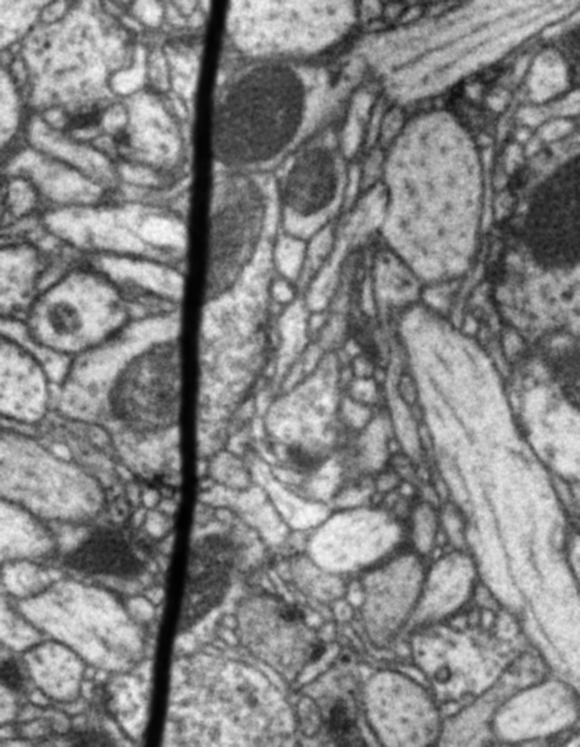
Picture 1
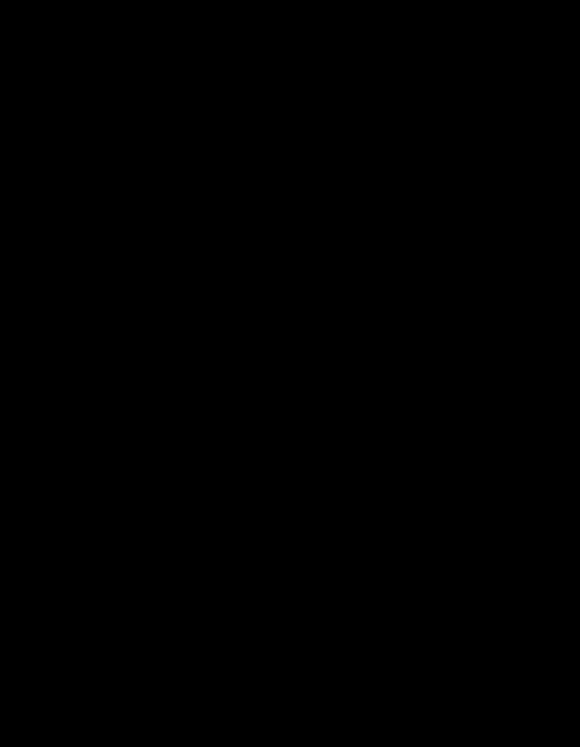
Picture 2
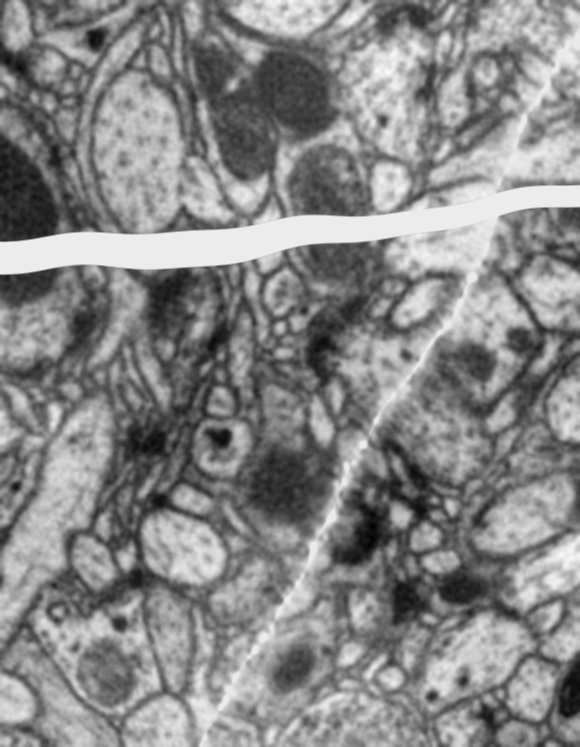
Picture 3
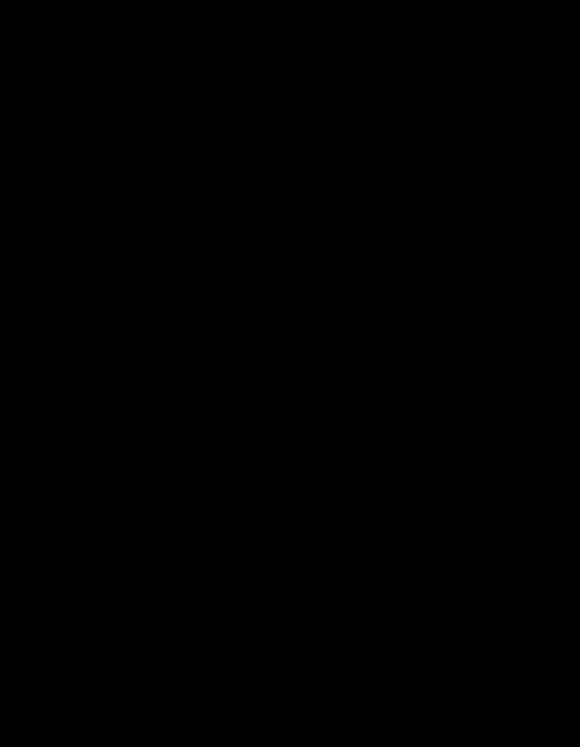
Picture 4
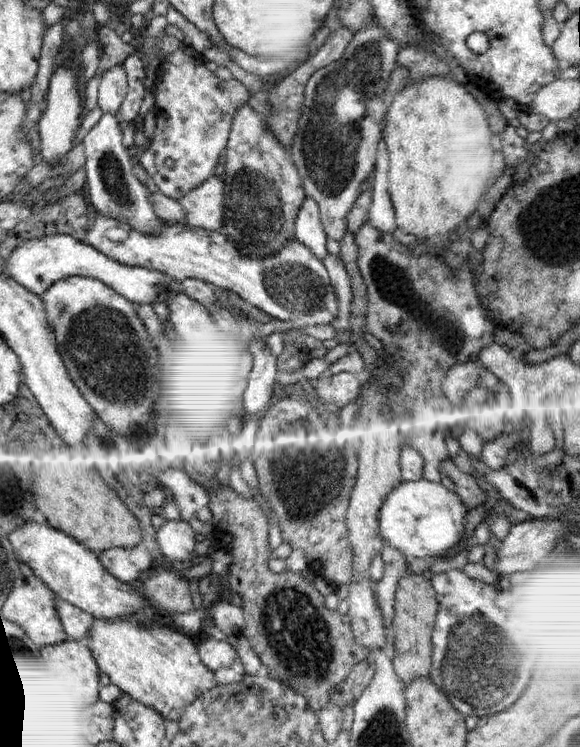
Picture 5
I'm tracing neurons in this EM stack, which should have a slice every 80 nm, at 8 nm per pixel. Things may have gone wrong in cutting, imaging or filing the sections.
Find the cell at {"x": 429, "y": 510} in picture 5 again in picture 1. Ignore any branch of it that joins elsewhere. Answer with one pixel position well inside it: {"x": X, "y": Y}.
{"x": 350, "y": 541}

